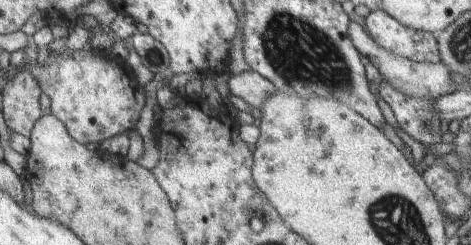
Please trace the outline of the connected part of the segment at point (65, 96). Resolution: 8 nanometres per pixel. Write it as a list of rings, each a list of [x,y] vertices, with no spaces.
[[[64,47],[59,52],[50,52],[48,61],[42,64],[32,64],[29,69],[34,79],[40,85],[41,93],[51,99],[51,114],[65,122],[70,137],[83,146],[97,148],[105,139],[124,133],[124,131],[136,128],[136,121],[140,120],[140,113],[145,104],[145,91],[138,89],[136,81],[128,77],[128,71],[124,71],[114,59],[104,59],[98,55],[98,51],[68,49]]]

